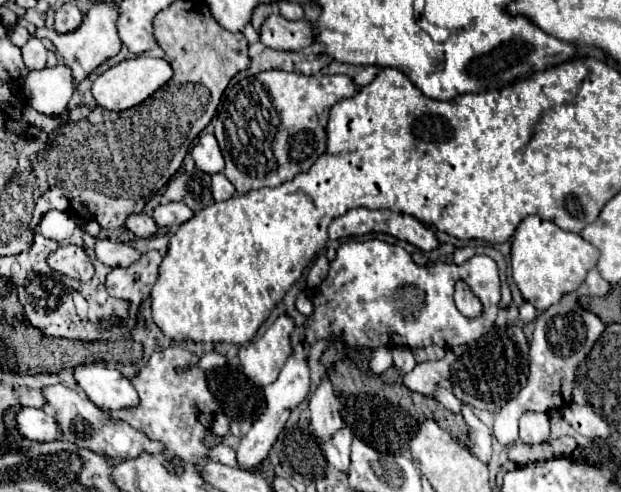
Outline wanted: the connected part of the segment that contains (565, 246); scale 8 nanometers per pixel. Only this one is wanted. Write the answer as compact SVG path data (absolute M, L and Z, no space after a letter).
M528 216L520 222L512 238L512 278L524 300L544 312L552 304L560 302L564 294L578 290L578 286L586 280L588 270L596 266L598 256L598 248L586 242L580 234L566 232L554 222L546 222L538 216Z

